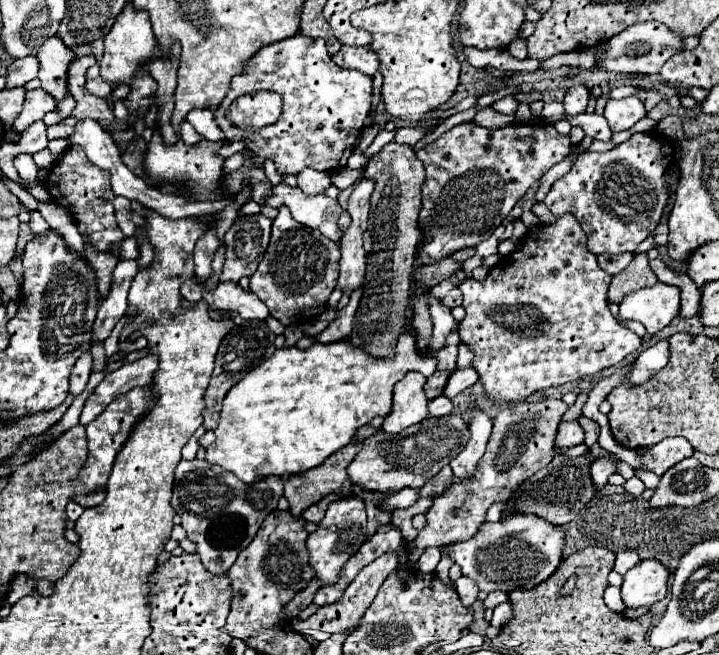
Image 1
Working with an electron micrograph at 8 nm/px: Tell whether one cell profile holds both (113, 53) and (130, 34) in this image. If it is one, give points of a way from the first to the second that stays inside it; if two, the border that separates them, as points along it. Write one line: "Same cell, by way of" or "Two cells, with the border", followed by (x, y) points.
Same cell, by way of (123, 46)

